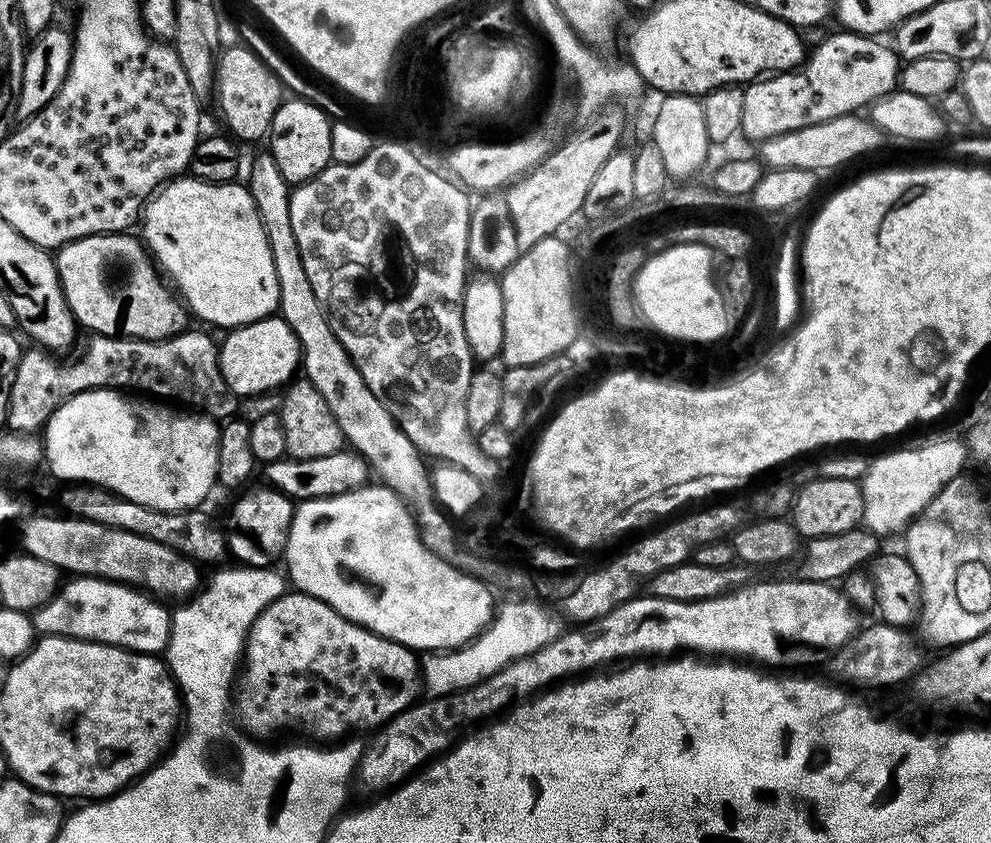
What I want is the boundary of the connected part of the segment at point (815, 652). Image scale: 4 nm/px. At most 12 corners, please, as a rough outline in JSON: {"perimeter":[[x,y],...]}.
{"perimeter":[[843,587],[637,594],[481,684],[421,699],[354,776],[388,790],[459,728],[603,664],[680,653],[826,662],[861,631]]}

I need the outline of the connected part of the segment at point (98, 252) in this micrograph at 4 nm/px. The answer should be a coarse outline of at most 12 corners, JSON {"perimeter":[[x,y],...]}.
{"perimeter":[[106,232],[54,259],[81,329],[154,341],[189,309],[139,237]]}

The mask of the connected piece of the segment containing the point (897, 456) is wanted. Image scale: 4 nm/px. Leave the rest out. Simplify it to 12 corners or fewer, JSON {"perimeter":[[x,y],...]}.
{"perimeter":[[960,439],[874,459],[865,527],[907,529],[961,475]]}

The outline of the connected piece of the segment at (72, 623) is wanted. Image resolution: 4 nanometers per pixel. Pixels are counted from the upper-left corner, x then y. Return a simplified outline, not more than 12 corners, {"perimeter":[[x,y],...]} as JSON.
{"perimeter":[[96,576],[31,613],[37,633],[160,654],[169,609]]}

